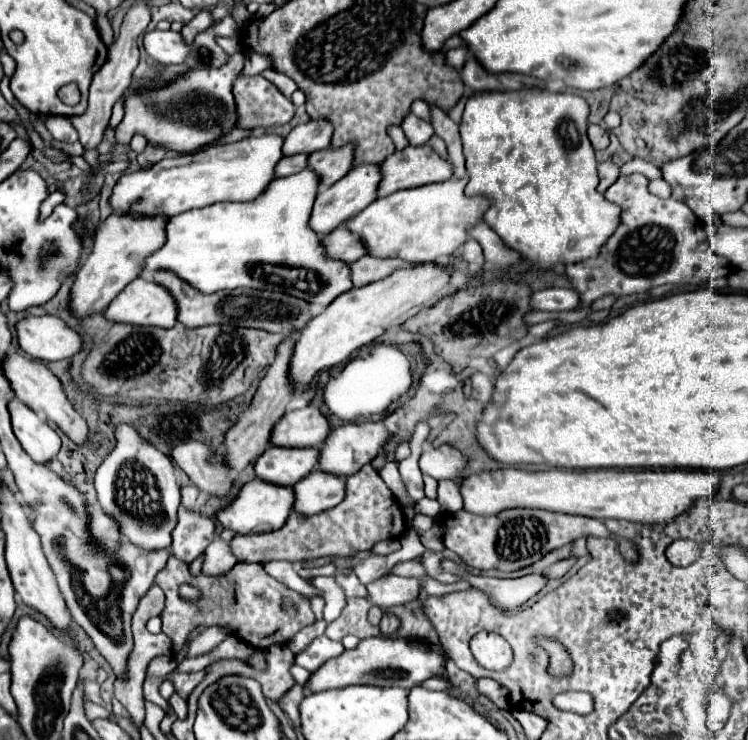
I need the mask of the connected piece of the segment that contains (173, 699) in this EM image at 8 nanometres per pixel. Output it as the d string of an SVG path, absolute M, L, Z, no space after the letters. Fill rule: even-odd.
M176 692L168 700L173 707L175 714L181 720L185 719L188 713L187 701L182 699Z

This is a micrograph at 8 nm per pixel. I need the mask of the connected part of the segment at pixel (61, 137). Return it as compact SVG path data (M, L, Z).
M48 115L44 119L44 127L48 129L48 133L56 139L56 141L66 141L66 143L74 143L78 141L78 131L72 127L68 117L60 117L60 115Z

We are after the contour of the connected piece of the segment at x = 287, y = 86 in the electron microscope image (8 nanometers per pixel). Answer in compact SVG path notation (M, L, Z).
M266 69L264 73L262 73L268 81L272 81L286 97L290 97L298 87L296 87L296 83L290 79L290 77L286 77L284 73L278 73L278 71L274 71L274 69Z

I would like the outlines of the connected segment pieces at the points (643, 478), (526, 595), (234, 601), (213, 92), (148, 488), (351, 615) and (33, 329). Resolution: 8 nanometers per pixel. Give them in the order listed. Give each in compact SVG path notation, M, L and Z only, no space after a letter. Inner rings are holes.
M500 469L478 473L462 481L460 493L464 511L476 515L494 515L510 507L536 507L558 513L574 513L596 519L626 519L638 525L668 525L678 515L692 509L698 499L712 499L720 485L716 471L620 471L620 469L590 469L590 471L524 471Z
M444 561L442 565L446 571L460 573L468 583L484 591L490 597L490 601L498 603L500 609L516 609L524 605L530 597L534 597L546 585L546 579L542 575L526 575L520 579L494 579L494 577L468 575L460 565L452 561Z
M170 557L166 569L158 573L156 585L160 585L166 593L166 609L162 611L162 633L166 633L172 639L172 651L174 655L182 649L188 635L196 627L212 627L212 625L224 625L230 629L232 635L242 639L244 643L252 645L254 649L270 649L272 645L286 645L302 627L312 625L314 613L310 609L310 597L302 593L294 593L290 587L286 587L280 581L274 581L260 563L236 563L226 575L192 575L188 565L176 557ZM182 583L190 583L198 587L204 593L204 599L200 603L190 605L188 601L180 599L178 587ZM282 595L288 595L296 599L298 615L290 617L282 611Z
M234 53L222 67L216 69L192 69L176 83L150 91L136 93L128 91L126 95L126 115L116 127L116 141L130 143L134 133L142 133L152 145L162 145L164 149L176 153L192 153L210 141L222 137L224 133L234 129L236 113L234 113L234 95L232 83L240 75L244 65L244 55Z
M120 423L114 427L116 435L116 447L110 453L110 457L104 459L104 463L96 471L96 491L98 501L106 513L114 513L118 521L122 521L122 533L126 533L126 539L134 545L142 545L142 549L166 549L172 545L172 531L176 525L176 513L180 505L180 489L174 477L174 465L170 457L162 451L158 451L152 443L148 443L130 423Z
M350 597L342 615L336 621L328 623L326 637L340 641L346 635L356 635L358 639L370 639L380 635L380 629L368 623L368 609L370 609L368 599Z
M26 317L16 325L20 347L40 361L62 361L82 351L82 337L60 317Z

